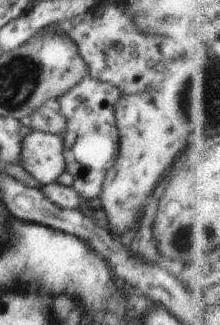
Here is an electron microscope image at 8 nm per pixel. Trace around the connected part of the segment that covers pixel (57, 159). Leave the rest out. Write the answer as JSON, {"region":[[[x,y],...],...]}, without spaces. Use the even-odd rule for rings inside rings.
{"region":[[[32,130],[21,139],[17,163],[41,185],[56,182],[66,167],[63,138],[60,134]]]}

